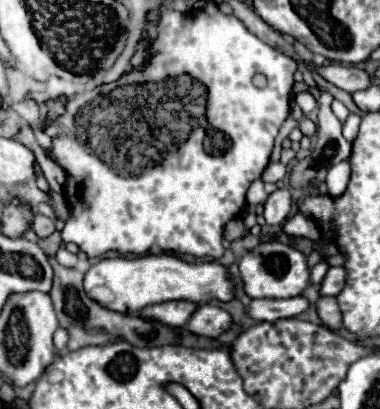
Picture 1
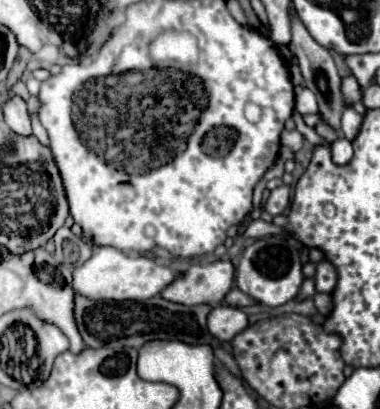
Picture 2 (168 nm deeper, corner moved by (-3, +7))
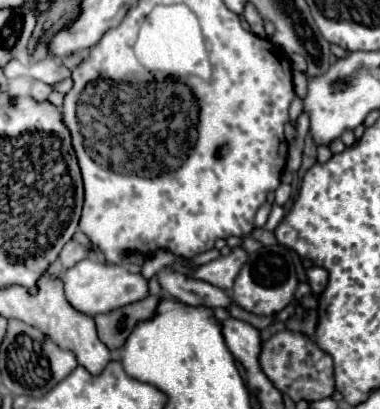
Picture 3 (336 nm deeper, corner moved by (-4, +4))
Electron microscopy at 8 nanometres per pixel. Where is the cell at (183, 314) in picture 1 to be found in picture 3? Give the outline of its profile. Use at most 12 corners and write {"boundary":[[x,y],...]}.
{"boundary":[[243,246],[203,264],[193,278],[231,290],[247,262]]}

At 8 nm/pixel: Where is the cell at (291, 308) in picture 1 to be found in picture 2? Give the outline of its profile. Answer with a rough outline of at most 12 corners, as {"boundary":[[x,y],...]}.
{"boundary":[[232,289],[226,303],[232,307],[250,307],[254,301],[244,291]]}

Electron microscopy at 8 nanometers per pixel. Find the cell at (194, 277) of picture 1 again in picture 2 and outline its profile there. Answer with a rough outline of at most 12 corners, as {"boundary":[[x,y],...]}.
{"boundary":[[100,247],[74,291],[146,301],[180,275],[150,257]]}

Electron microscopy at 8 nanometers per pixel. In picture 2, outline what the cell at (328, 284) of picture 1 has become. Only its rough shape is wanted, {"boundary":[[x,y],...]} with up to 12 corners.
{"boundary":[[320,261],[316,291],[332,293],[338,281],[334,265]]}

